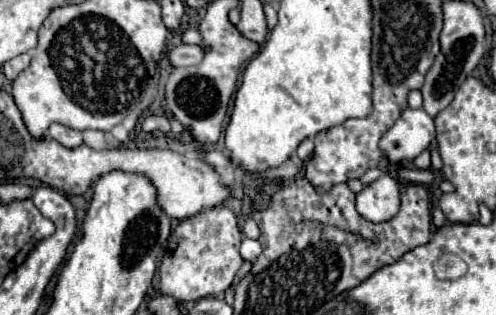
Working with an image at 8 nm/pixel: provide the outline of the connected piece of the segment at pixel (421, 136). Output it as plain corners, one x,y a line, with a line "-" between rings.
407,107
381,137
381,149
393,163
413,161
435,139
435,123
423,109

